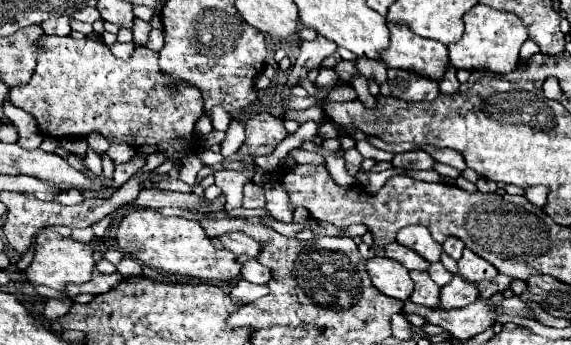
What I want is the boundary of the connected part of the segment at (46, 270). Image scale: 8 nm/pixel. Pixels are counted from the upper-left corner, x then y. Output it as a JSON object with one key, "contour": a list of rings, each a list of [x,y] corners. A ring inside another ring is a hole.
{"contour":[[[51,228],[41,230],[35,242],[37,242],[35,258],[33,258],[31,266],[27,268],[27,278],[29,278],[31,284],[41,284],[41,286],[49,286],[49,288],[55,288],[55,290],[63,290],[69,282],[83,284],[83,282],[91,280],[93,266],[95,266],[91,244],[77,242],[71,236],[65,238]]]}

